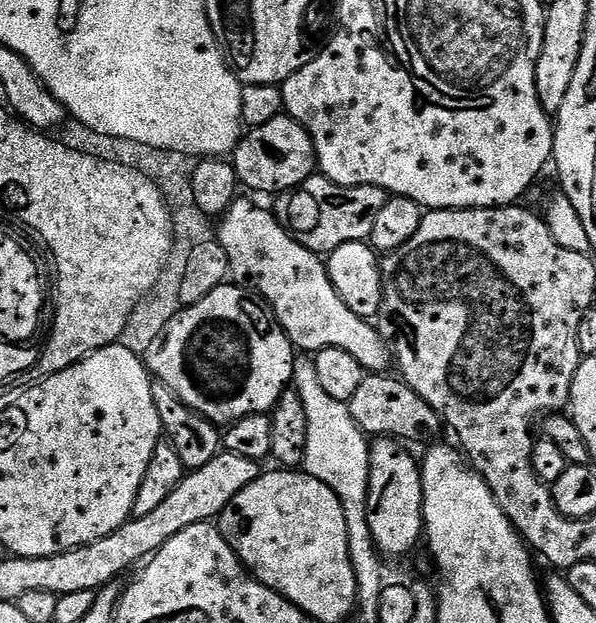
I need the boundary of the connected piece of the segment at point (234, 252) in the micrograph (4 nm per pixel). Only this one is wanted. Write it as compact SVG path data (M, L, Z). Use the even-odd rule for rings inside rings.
M240 197L219 223L218 242L226 249L231 278L240 285L253 283L260 290L259 298L276 316L293 348L300 350L301 347L304 353L331 347L342 349L342 353L350 353L368 373L384 373L393 366L392 355L375 326L358 317L358 313L350 313L350 305L338 297L325 260L292 238L269 208L267 211Z

